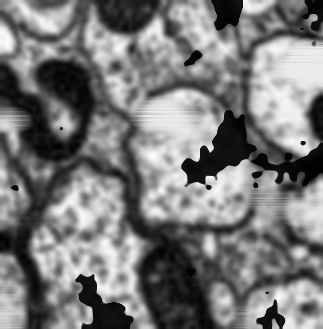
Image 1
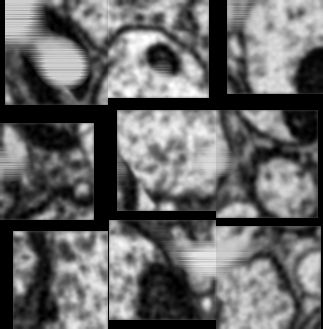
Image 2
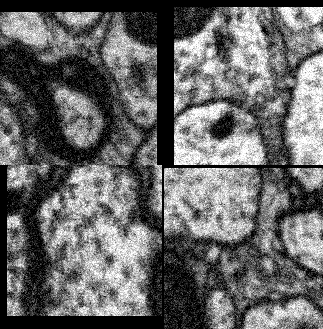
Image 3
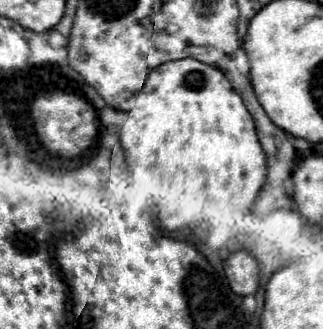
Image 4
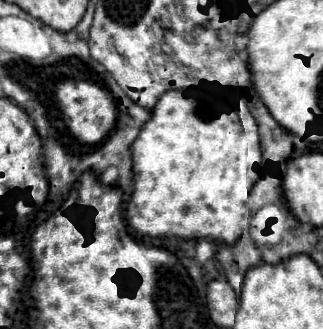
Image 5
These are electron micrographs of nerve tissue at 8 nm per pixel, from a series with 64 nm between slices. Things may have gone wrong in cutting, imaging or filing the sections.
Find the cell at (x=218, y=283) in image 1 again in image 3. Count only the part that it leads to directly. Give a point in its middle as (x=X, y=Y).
(x=219, y=313)

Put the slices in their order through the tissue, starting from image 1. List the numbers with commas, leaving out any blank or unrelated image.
1, 3, 5, 4, 2

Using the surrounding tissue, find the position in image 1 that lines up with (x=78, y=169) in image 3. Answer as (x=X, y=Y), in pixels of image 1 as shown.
(x=60, y=197)

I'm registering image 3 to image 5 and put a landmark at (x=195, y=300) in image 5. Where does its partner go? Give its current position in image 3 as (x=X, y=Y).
(x=189, y=311)

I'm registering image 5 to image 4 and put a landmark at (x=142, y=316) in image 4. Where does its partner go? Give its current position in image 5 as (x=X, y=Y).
(x=105, y=324)

